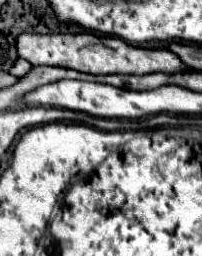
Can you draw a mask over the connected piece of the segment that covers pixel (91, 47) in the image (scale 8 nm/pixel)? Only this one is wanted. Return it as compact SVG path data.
M92 32L80 34L20 34L16 38L18 56L32 66L62 66L90 74L150 74L150 72L178 72L186 66L168 50L150 50L124 42L114 36L98 36Z

